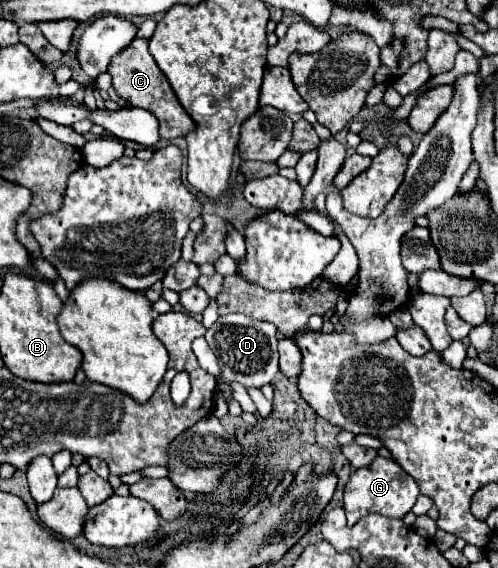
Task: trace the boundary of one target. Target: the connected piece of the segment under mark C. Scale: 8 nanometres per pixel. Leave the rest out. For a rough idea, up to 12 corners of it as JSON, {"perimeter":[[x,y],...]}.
{"perimeter":[[136,37],[112,59],[114,89],[160,121],[160,137],[196,129]]}

